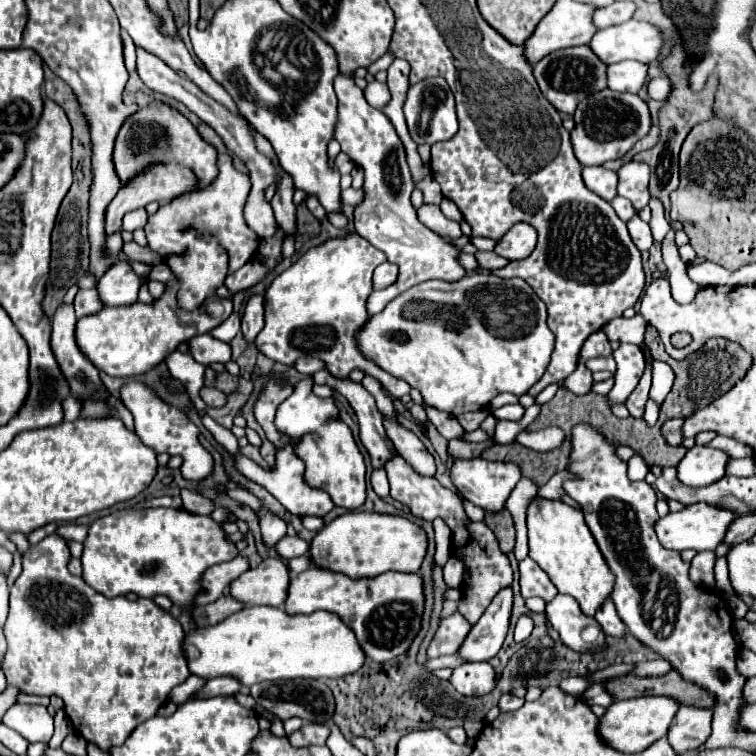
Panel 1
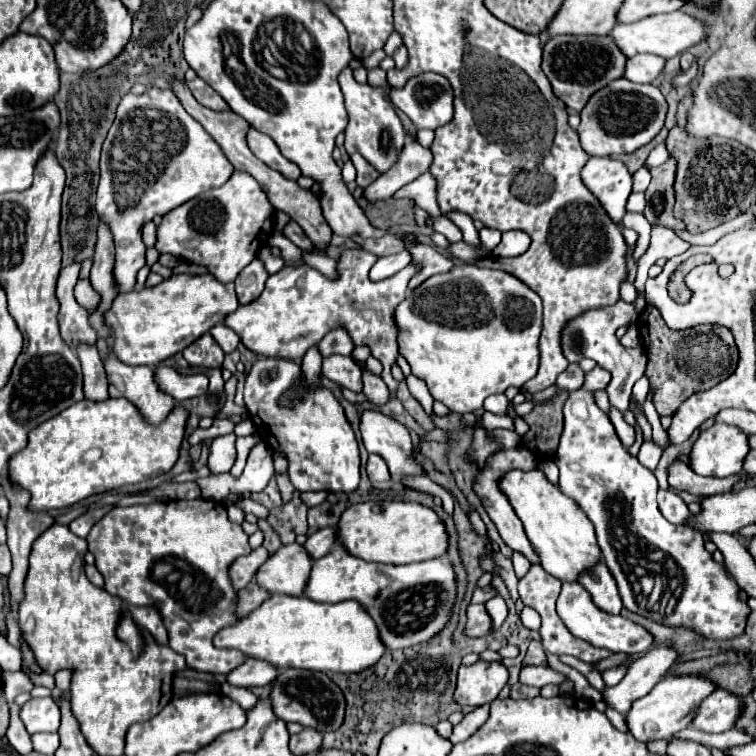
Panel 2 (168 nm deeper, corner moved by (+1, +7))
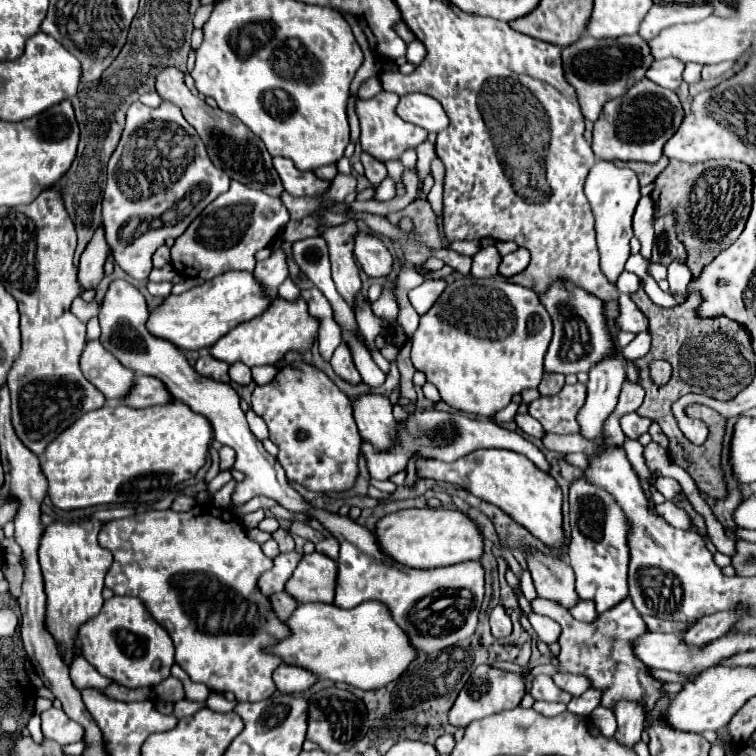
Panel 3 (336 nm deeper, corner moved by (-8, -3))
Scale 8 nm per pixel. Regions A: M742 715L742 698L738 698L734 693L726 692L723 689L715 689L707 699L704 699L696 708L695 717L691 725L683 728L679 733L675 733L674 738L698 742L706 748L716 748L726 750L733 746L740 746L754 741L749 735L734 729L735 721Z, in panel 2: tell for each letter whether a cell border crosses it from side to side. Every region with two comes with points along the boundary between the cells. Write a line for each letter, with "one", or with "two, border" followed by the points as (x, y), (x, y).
A: two, border (691, 725), (703, 732), (721, 732), (726, 729), (733, 729)

